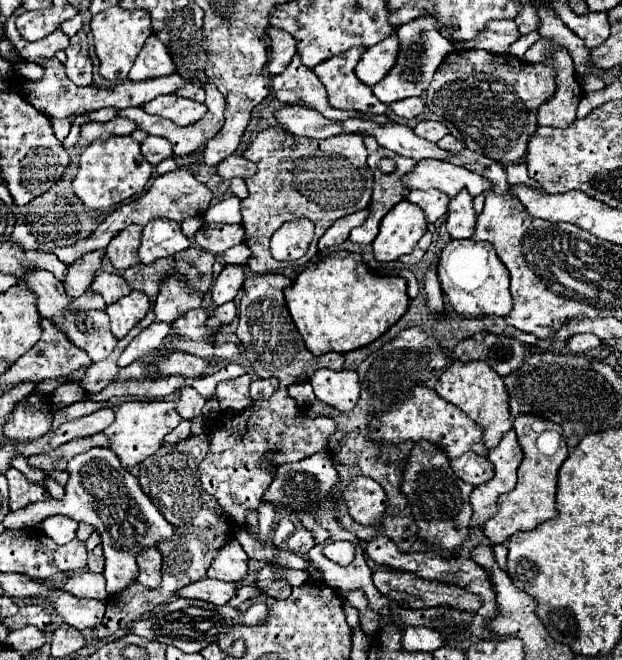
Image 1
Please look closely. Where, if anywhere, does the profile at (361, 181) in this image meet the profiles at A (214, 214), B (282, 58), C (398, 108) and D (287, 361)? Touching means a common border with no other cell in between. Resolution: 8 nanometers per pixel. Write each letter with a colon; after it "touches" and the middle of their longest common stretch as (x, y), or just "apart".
A: touches (240, 212)
B: apart
C: apart
D: touches (265, 272)

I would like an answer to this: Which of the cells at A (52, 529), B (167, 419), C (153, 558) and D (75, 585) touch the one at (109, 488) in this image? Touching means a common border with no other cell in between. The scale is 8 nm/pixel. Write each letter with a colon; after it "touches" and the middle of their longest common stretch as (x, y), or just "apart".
A: touches (62, 515)
B: touches (118, 457)
C: touches (137, 562)
D: touches (105, 584)

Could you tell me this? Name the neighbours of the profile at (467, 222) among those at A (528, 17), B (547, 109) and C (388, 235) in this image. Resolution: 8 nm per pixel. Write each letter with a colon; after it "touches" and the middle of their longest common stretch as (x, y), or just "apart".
A: apart
B: apart
C: apart

